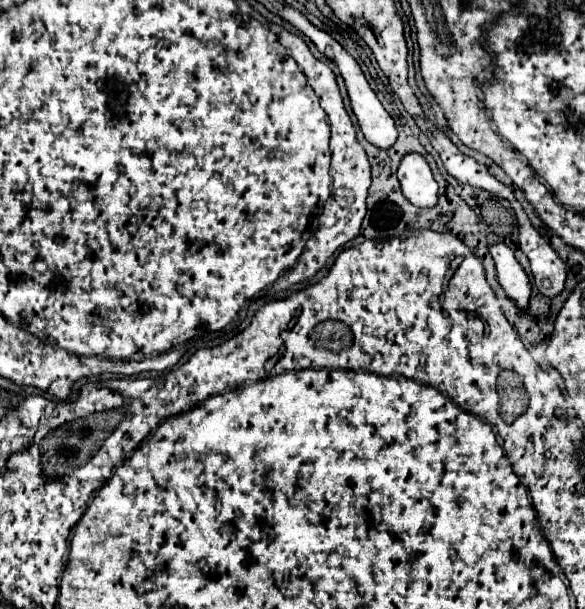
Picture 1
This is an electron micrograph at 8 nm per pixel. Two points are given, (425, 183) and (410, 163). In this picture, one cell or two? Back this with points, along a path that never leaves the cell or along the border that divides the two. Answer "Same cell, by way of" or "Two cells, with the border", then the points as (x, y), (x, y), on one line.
Same cell, by way of (413, 175)

